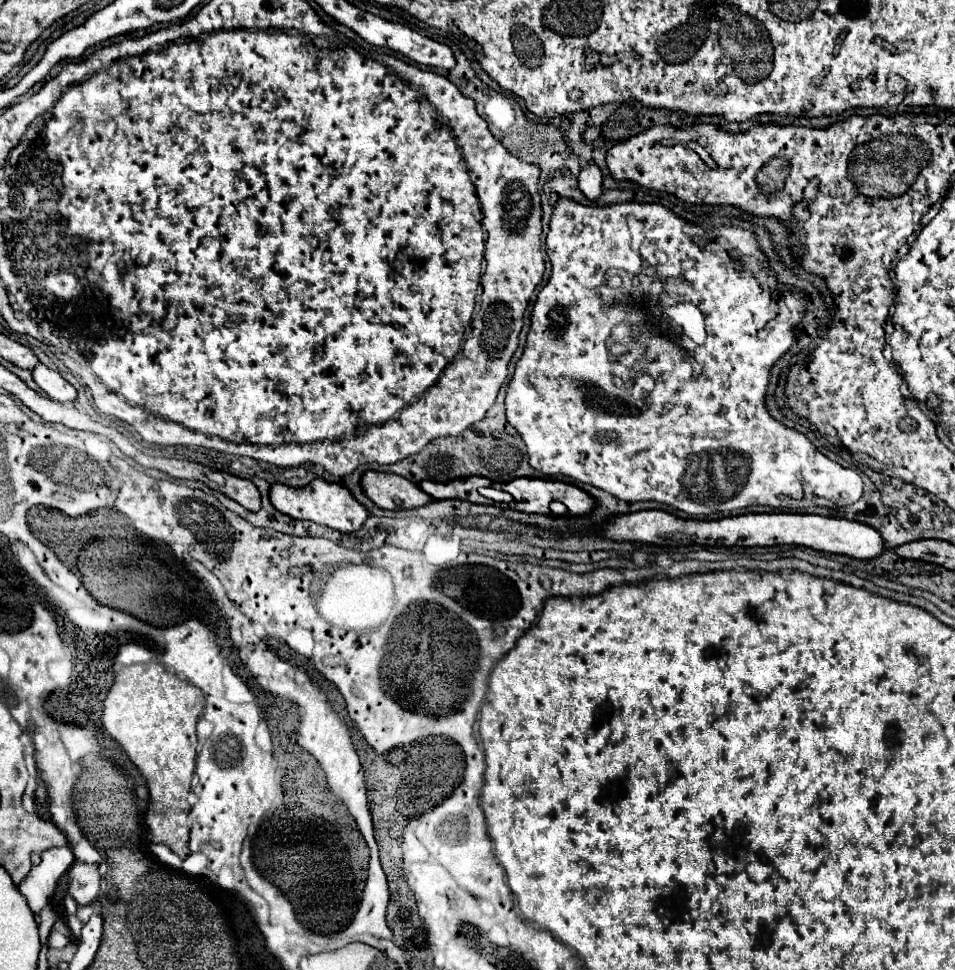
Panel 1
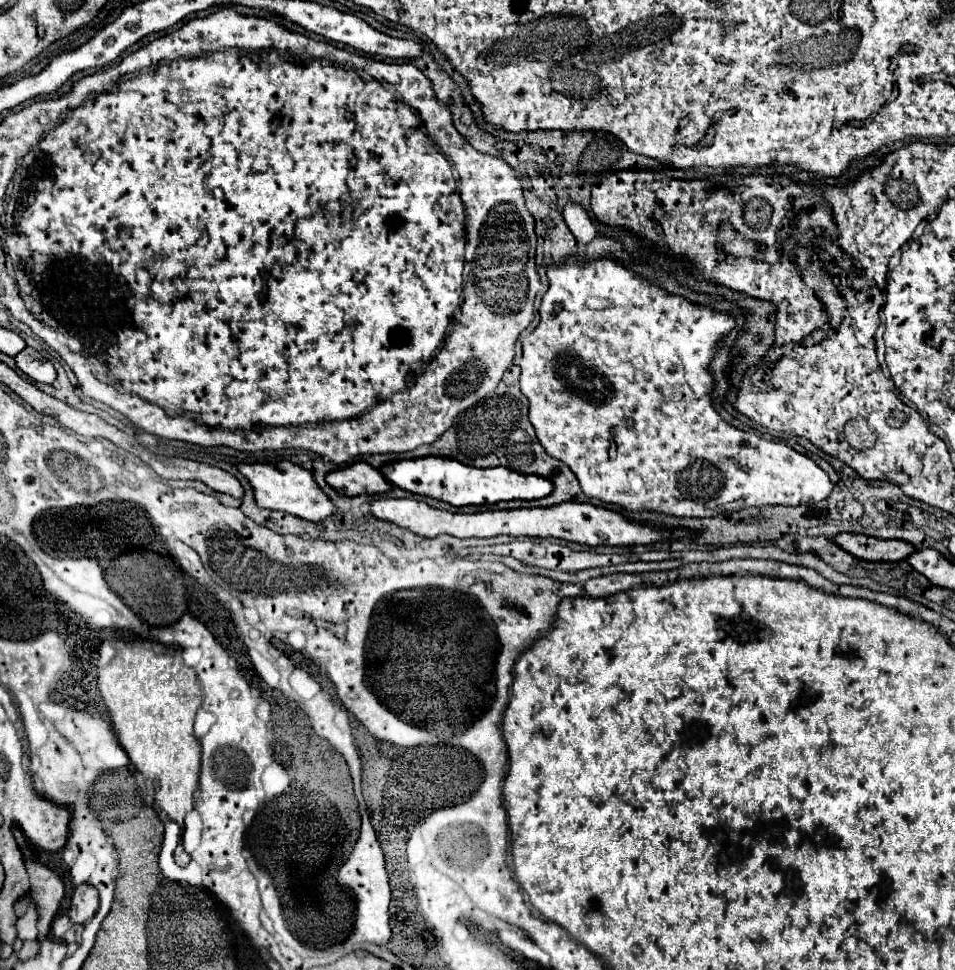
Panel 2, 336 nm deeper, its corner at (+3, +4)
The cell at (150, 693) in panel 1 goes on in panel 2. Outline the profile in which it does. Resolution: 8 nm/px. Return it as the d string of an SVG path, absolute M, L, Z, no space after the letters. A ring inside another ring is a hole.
M125 646L117 652L113 662L99 672L97 682L103 702L111 714L113 730L133 766L143 774L149 796L161 810L167 812L169 820L183 826L185 814L193 810L193 792L199 784L201 762L201 746L199 740L193 736L193 720L201 706L203 694L195 670L187 668L177 654L157 654L145 646Z

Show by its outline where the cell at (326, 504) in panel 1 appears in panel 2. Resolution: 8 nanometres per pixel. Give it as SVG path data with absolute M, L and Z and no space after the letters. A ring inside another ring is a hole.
M289 460L237 464L237 468L251 482L255 500L261 508L281 510L281 512L293 514L293 516L309 520L309 522L321 522L325 518L333 516L337 510L335 504L331 502L331 498L319 488L313 474Z

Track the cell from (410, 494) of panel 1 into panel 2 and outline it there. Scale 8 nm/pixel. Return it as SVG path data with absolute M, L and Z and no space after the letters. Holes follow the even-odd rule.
M355 462L347 468L339 468L327 474L327 484L345 496L361 494L385 494L391 490L391 484L385 476L367 462Z

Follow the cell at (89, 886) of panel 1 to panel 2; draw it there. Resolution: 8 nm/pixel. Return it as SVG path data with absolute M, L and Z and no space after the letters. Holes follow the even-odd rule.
M79 884L73 890L69 918L73 924L85 924L99 908L99 894L91 884Z

